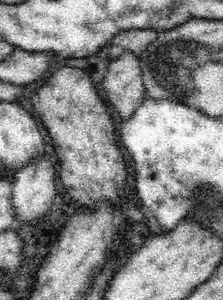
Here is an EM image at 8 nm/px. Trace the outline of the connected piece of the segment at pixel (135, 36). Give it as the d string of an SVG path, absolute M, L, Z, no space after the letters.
M131 29L125 32L119 32L113 42L109 44L109 57L115 58L121 56L122 53L131 52L137 58L147 51L157 38L159 31L153 29Z

